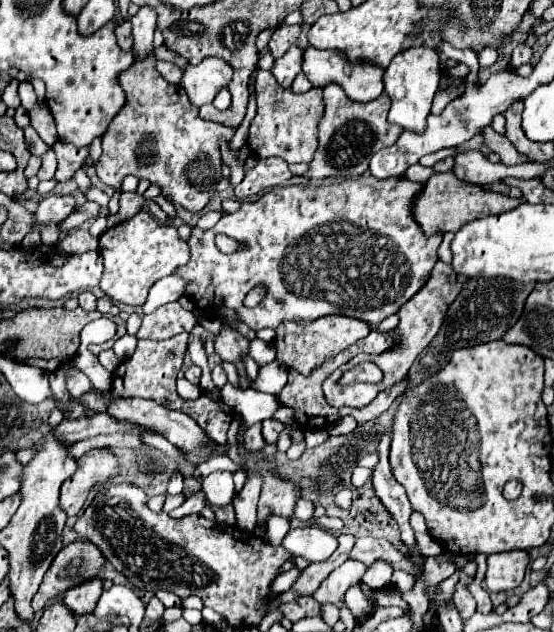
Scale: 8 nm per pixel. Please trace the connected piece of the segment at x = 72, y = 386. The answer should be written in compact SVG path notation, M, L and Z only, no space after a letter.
M64 364L64 368L68 368L68 392L74 396L74 398L80 398L82 394L90 392L92 390L92 382L88 380L86 374L70 368Z

